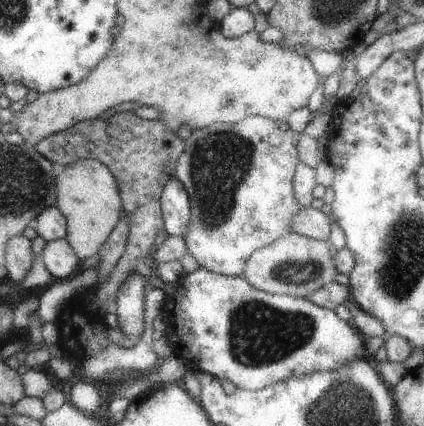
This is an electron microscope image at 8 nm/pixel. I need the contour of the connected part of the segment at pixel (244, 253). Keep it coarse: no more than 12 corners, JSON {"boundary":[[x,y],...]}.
{"boundary":[[192,130],[176,178],[187,254],[241,276],[291,234],[300,134]]}

